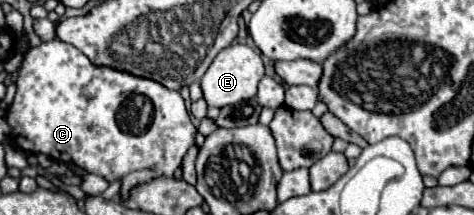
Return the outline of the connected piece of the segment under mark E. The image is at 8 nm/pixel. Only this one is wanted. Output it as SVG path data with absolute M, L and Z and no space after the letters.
M235 43L231 47L225 47L215 61L211 63L211 67L207 69L207 73L201 79L201 89L203 89L203 97L207 101L207 105L211 107L225 107L225 105L235 105L239 101L251 99L257 95L257 83L259 79L265 75L263 71L263 61L261 55L241 43Z

